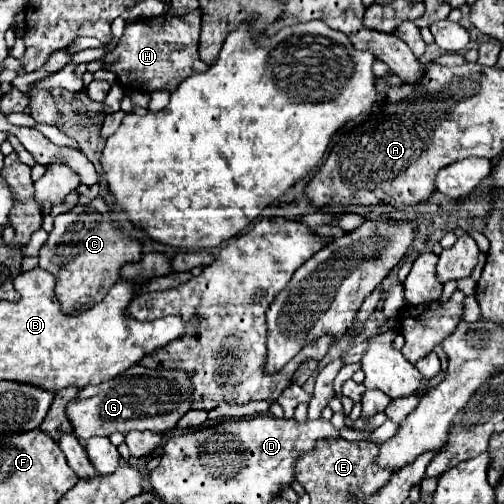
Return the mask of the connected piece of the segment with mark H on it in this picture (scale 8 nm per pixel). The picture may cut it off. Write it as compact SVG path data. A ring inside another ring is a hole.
M166 3L162 15L126 23L124 35L120 37L118 45L102 57L102 67L112 71L118 83L128 93L130 91L172 93L172 89L176 89L184 77L196 71L208 69L208 65L198 55L200 19L202 19L200 9L192 13L176 15L176 9L172 9L172 3Z

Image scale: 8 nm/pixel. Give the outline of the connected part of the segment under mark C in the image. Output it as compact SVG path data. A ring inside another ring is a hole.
M68 211L62 215L56 215L54 219L54 229L48 237L48 241L40 249L40 267L54 273L58 283L56 283L56 297L62 303L62 309L66 313L72 313L80 305L90 305L92 301L100 301L108 289L120 279L120 269L126 263L136 263L142 257L142 243L138 239L126 237L124 231L120 231L112 221L96 221L98 211Z

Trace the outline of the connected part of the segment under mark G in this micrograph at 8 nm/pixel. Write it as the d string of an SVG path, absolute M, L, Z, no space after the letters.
M134 365L120 377L102 385L84 387L74 401L68 403L68 419L74 425L74 435L84 441L94 435L108 437L114 431L126 433L132 429L148 429L152 433L166 433L192 407L192 379L182 369L148 369Z

